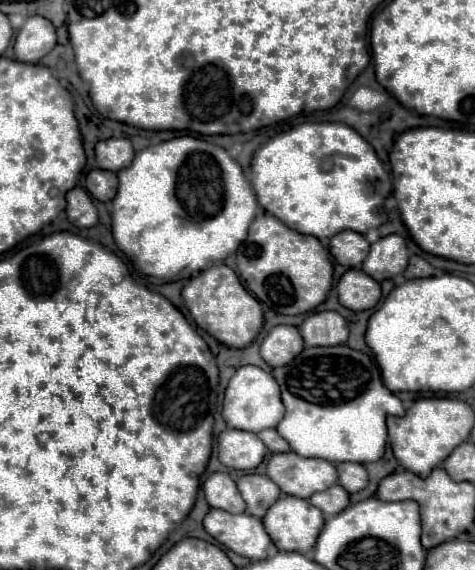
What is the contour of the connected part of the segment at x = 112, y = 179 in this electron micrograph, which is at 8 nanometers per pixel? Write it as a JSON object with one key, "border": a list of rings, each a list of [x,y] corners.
{"border":[[[93,169],[85,177],[87,191],[99,201],[111,201],[117,191],[117,175],[113,171]]]}

